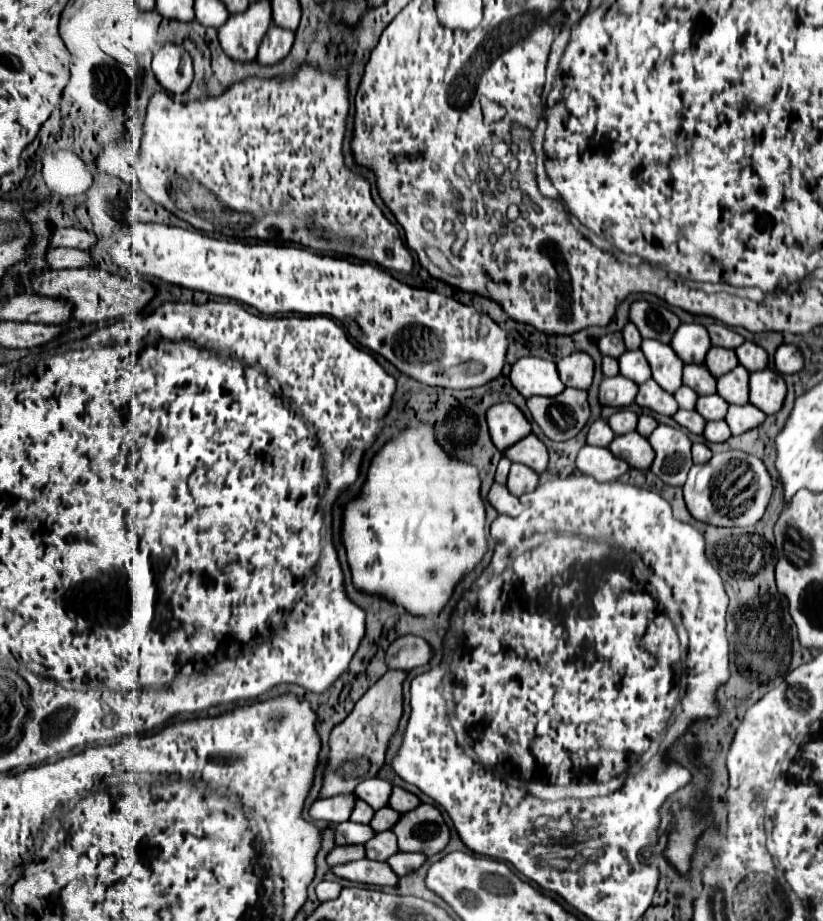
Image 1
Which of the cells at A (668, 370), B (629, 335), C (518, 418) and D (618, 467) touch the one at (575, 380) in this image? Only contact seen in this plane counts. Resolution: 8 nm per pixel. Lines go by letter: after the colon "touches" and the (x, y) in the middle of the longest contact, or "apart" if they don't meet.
A: apart
B: apart
C: apart
D: apart

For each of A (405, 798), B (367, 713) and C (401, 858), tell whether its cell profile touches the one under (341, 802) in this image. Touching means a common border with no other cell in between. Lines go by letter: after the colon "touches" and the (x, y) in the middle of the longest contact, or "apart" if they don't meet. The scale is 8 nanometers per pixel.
A: apart
B: touches (336, 795)
C: apart

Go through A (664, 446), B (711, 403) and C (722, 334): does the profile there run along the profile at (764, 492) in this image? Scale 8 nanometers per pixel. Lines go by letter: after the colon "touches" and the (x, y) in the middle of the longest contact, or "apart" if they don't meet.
A: touches (687, 474)
B: apart
C: apart

